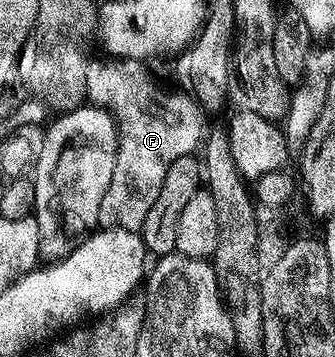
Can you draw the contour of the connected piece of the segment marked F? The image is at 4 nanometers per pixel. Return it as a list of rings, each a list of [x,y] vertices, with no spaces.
[[[106,59],[107,61],[88,60],[85,83],[87,84],[87,101],[90,104],[107,110],[115,118],[119,150],[115,152],[113,179],[109,179],[109,187],[105,191],[105,199],[101,199],[99,225],[108,229],[142,230],[145,215],[149,215],[149,207],[153,207],[153,199],[157,199],[157,191],[161,191],[161,183],[165,183],[165,171],[169,171],[169,163],[173,159],[192,156],[196,152],[199,140],[203,137],[204,114],[186,92],[158,93],[159,85],[155,77],[146,69],[139,59]]]

